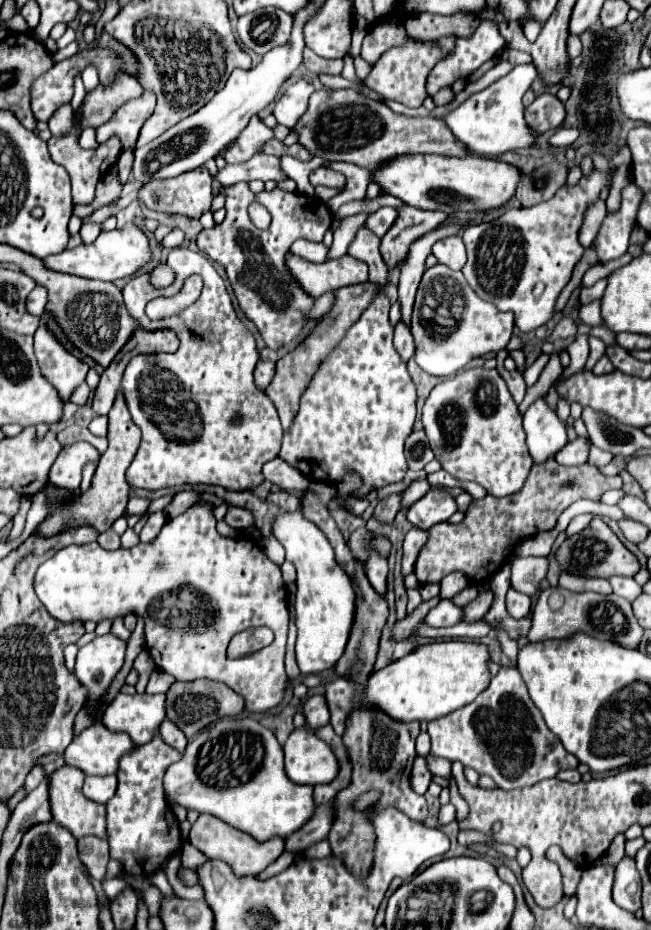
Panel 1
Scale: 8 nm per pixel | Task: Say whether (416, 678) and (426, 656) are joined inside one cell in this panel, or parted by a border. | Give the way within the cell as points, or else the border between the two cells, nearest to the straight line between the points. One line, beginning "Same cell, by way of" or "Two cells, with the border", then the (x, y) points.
Same cell, by way of (417, 667)

